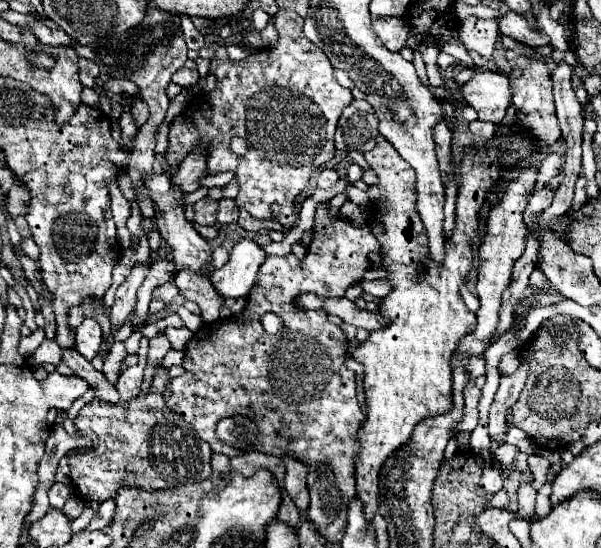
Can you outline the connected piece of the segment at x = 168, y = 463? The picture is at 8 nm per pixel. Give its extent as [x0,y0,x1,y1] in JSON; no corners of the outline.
[69,365,211,499]

